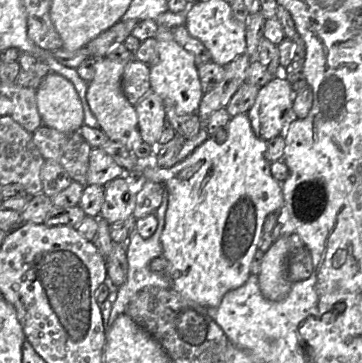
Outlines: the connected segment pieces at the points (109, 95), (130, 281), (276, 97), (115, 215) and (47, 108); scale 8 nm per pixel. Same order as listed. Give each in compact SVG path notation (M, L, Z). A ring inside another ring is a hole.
M107 57L97 59L94 77L88 82L86 99L99 128L107 138L119 142L128 151L132 151L135 146L142 143L142 138L135 106L129 103L122 90L122 76L129 62L130 60L115 61Z
M164 190L163 200L161 205L157 208L154 215L157 218L158 225L155 233L147 238L141 238L133 229L126 242L126 254L127 254L127 273L124 283L119 287L117 297L113 302L107 327L109 327L115 319L123 314L127 305L132 298L141 290L145 288L157 287L157 288L170 288L169 277L163 272L154 272L150 268L150 263L153 259L160 257L162 254L162 245L160 243L160 236L165 224L165 213L168 205L168 193Z
M275 77L260 88L253 106L247 112L252 130L258 138L268 141L284 134L285 129L297 119L293 110L294 98L294 90L285 77Z
M117 177L104 186L103 202L98 216L110 225L131 217L134 202L130 193L127 193L131 183L135 183L135 179Z
M59 74L47 76L36 89L42 124L60 132L76 132L84 125L84 110L74 85Z

